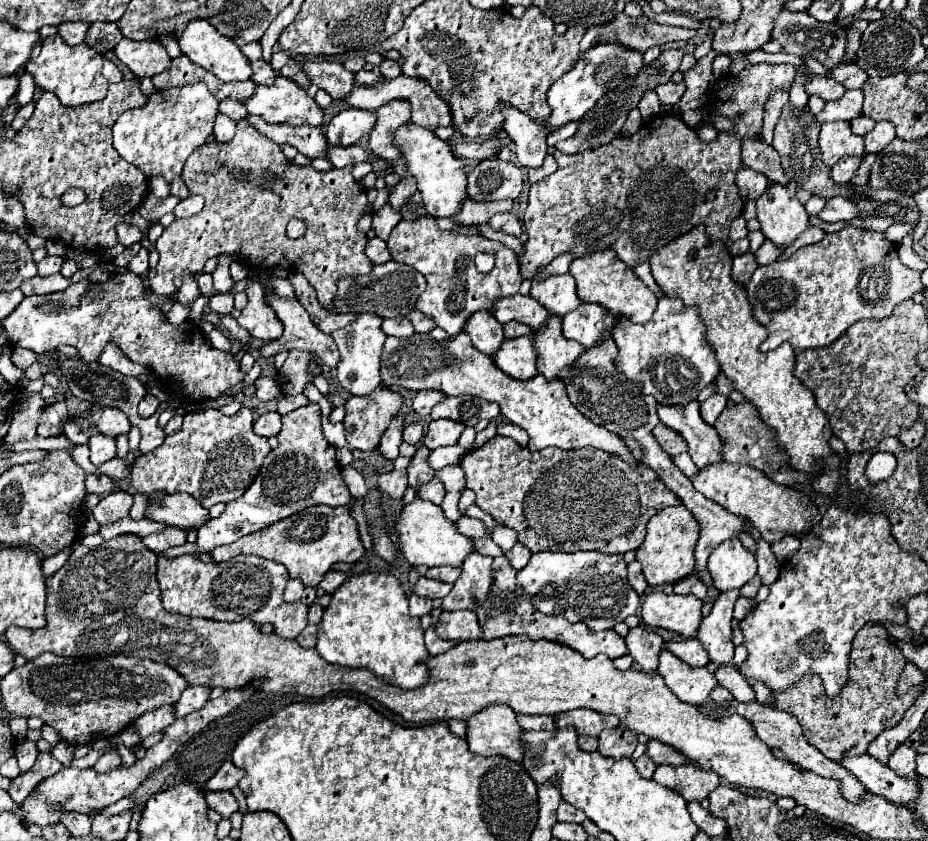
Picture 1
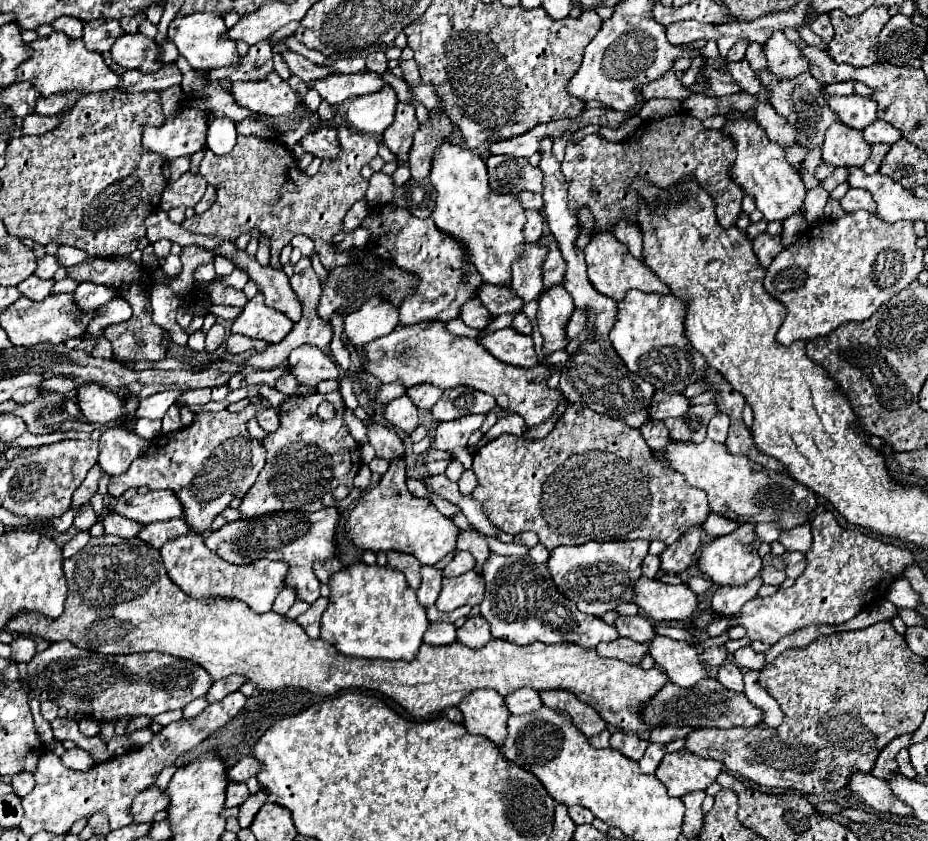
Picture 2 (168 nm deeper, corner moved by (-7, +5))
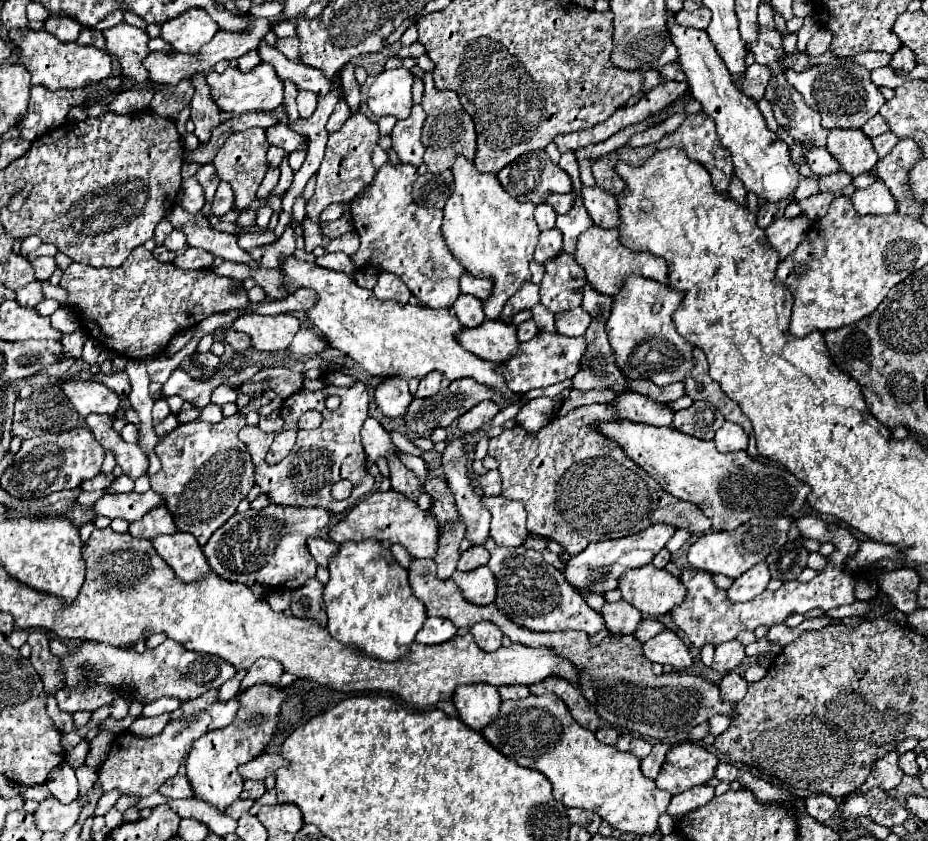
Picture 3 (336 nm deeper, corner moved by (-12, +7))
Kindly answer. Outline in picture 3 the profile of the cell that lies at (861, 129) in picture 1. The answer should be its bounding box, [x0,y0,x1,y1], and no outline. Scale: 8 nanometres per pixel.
[788,60,886,128]

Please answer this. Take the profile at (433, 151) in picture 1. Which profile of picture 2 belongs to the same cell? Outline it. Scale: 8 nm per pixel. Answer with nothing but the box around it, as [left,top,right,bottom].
[429,140,525,284]

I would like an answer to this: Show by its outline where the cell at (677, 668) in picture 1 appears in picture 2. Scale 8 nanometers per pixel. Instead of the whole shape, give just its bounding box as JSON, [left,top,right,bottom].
[649,636,709,688]

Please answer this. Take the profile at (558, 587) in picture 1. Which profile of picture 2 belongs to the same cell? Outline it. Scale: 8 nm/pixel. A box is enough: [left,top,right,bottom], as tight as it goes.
[547,540,649,618]

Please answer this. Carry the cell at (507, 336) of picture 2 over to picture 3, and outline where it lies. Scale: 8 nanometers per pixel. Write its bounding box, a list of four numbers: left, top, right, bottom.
[456,320,518,364]

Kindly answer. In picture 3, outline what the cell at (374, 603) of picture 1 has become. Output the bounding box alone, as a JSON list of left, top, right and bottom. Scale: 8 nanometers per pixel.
[324,538,426,662]

